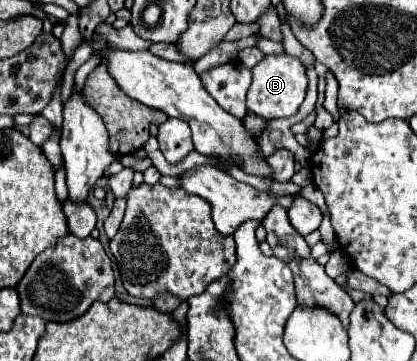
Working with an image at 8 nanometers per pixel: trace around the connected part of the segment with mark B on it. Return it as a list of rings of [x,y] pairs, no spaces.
[[[287,53],[267,55],[257,67],[253,67],[253,83],[247,93],[247,109],[263,119],[291,117],[303,103],[305,91],[307,91],[305,65],[297,57],[291,57]]]

